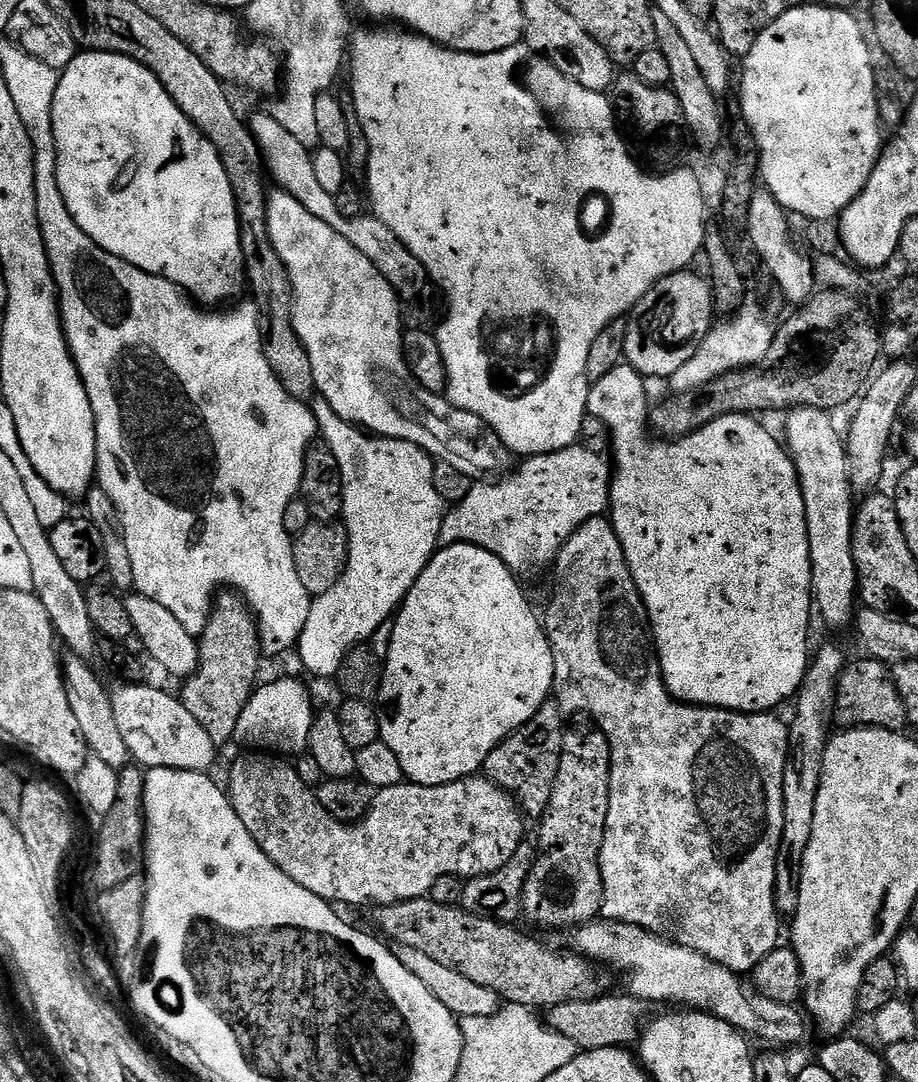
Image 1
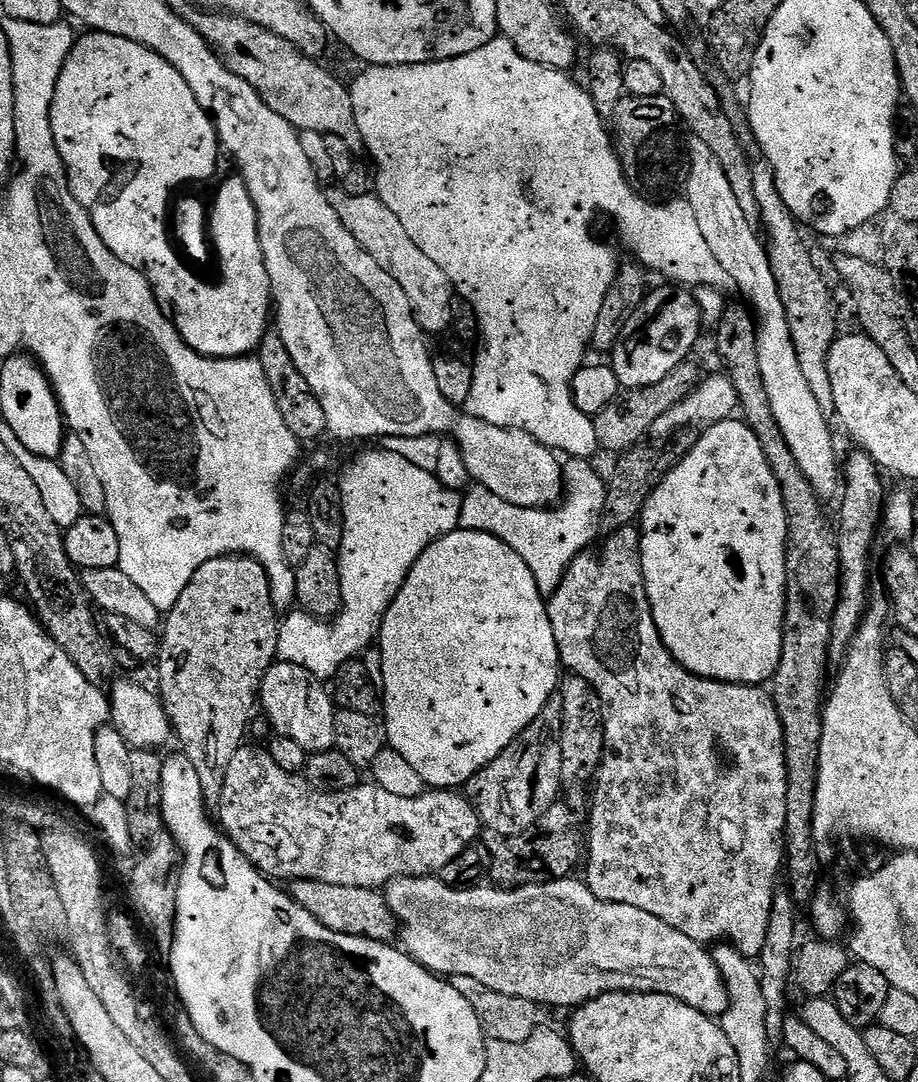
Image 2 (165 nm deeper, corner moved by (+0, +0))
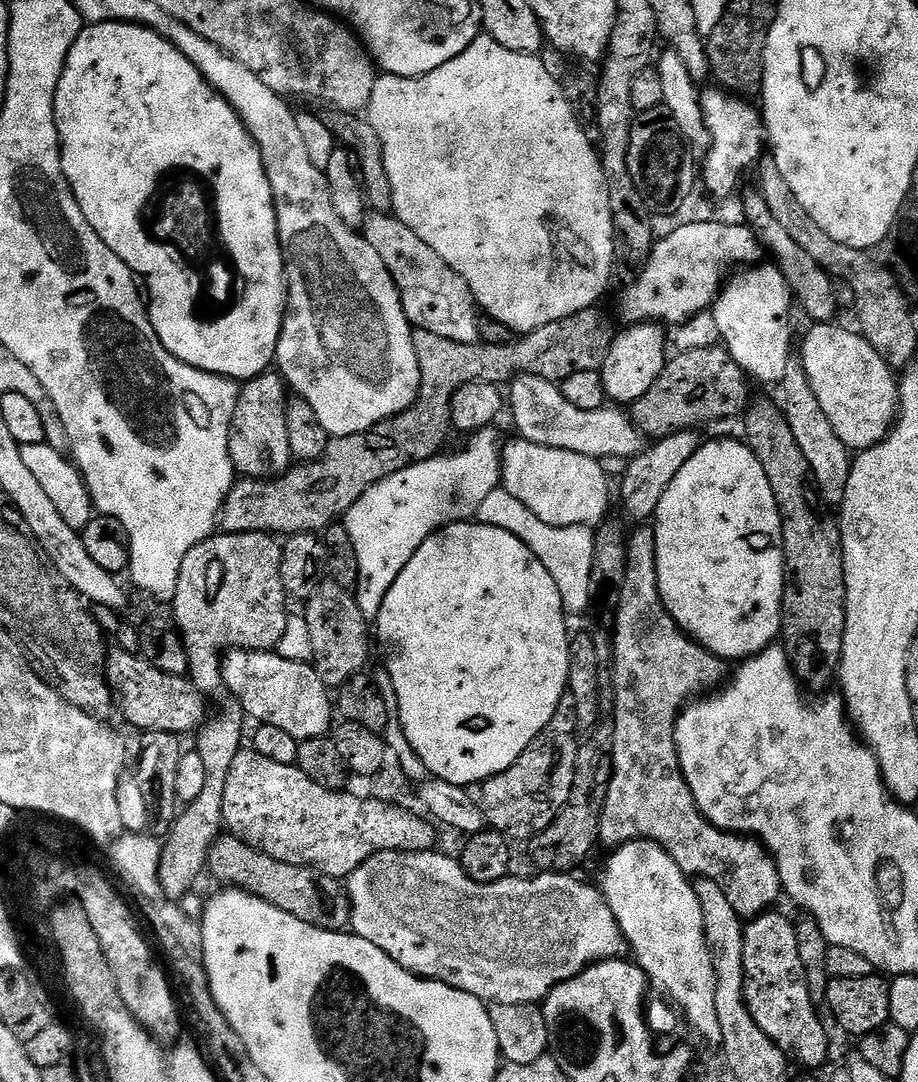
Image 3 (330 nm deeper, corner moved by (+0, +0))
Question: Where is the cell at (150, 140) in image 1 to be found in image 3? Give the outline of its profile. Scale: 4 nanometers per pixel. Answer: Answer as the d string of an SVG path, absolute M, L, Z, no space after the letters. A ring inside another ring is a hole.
M111 20L101 24L88 24L80 31L70 54L64 63L62 78L54 94L54 118L60 135L60 157L62 170L68 179L70 190L86 214L86 222L94 226L98 238L130 266L146 289L148 317L152 319L154 330L182 362L203 372L229 376L237 382L247 382L260 376L273 367L276 347L282 334L284 314L288 310L288 282L284 278L284 255L280 249L278 226L276 225L276 203L270 190L270 178L266 176L266 166L254 138L234 111L212 87L206 77L162 34L153 28L143 28L141 24L127 24L121 20Z

